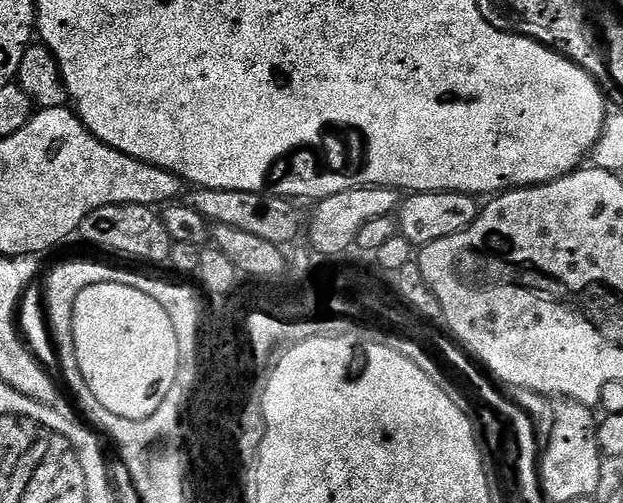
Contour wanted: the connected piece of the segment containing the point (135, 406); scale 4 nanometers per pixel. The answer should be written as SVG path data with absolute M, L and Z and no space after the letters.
M122 282L86 286L82 294L78 294L78 302L74 302L74 350L78 370L82 378L94 390L94 398L110 410L118 418L145 420L166 402L166 394L176 388L178 378L179 350L174 325L166 315L166 310L150 298L150 294L142 294L142 290L134 290L134 286L126 286Z

